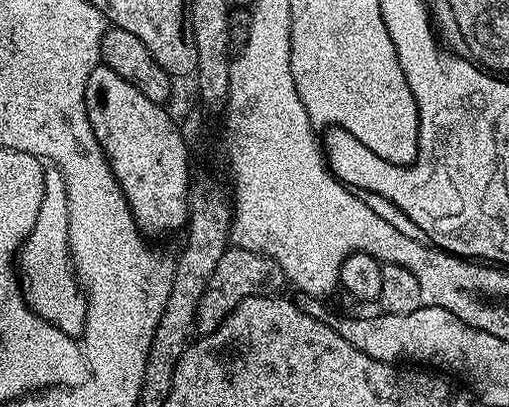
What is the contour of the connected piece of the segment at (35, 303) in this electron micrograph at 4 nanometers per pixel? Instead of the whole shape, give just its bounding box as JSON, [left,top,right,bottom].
[18,169,88,339]

